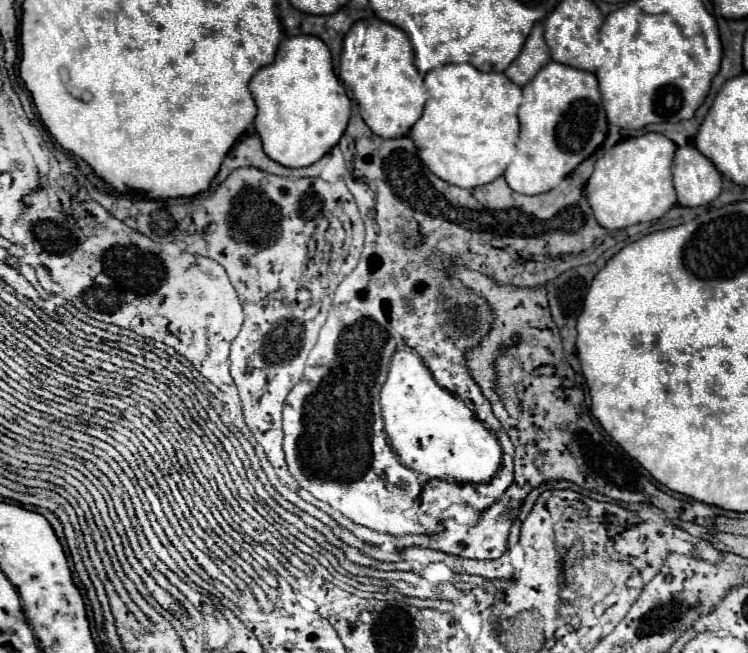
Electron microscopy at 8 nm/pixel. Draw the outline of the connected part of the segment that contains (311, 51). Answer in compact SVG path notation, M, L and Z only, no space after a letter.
M317 36L286 37L279 44L275 60L255 72L249 82L249 90L253 100L257 102L255 130L263 142L263 150L267 156L281 166L287 168L303 168L311 166L319 158L323 158L343 136L351 114L352 98L347 93L347 86L341 82L339 74L335 74L333 60L327 44Z

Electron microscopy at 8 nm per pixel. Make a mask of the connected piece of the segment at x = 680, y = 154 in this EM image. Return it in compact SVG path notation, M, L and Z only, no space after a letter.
M695 146L677 148L673 182L681 206L703 206L721 194L721 174Z

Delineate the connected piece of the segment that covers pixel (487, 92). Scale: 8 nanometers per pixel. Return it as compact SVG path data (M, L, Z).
M447 64L425 74L425 88L429 102L425 104L423 116L409 134L417 142L415 146L423 164L427 164L435 176L459 188L475 188L489 184L499 176L505 178L505 168L515 166L519 156L519 106L523 104L523 87L513 84L503 72L479 72L471 64Z

